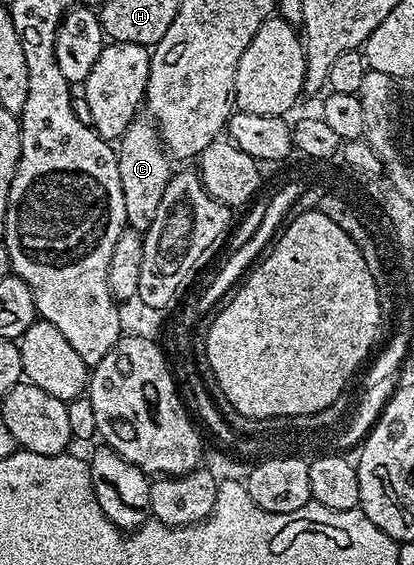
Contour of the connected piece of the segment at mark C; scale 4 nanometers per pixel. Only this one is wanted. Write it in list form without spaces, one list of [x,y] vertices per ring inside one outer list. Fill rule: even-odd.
[[[135,120],[127,128],[127,132],[119,140],[116,156],[119,184],[123,184],[125,221],[128,229],[144,232],[147,228],[151,228],[151,220],[155,220],[155,208],[159,208],[159,200],[163,198],[163,188],[167,188],[169,183],[171,158],[163,149],[154,127],[148,121],[145,121],[146,123],[141,121]]]

